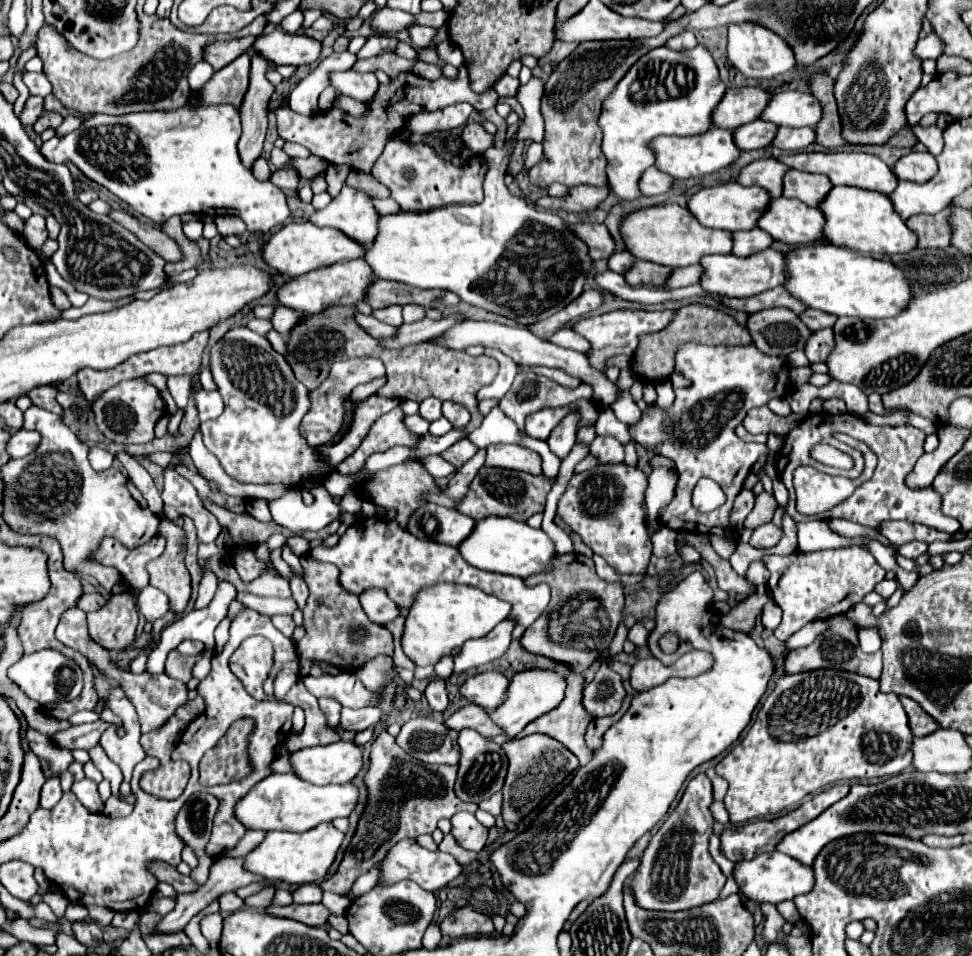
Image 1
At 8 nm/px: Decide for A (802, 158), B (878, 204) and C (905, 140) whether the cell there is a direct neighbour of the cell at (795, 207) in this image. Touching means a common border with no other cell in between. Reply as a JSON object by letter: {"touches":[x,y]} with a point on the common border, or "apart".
{"A":"apart","B":{"touches":[824,222]},"C":"apart"}

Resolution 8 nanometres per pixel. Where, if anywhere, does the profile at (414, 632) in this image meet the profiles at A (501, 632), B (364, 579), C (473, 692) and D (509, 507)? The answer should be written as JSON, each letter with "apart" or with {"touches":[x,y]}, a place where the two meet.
{"A":{"touches":[486,633]},"B":{"touches":[467,585]},"C":"apart","D":"apart"}

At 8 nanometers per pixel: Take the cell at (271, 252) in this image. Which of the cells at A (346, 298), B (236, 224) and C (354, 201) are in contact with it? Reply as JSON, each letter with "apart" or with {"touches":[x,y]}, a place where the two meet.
{"A":{"touches":[323,266]},"B":"apart","C":{"touches":[339,231]}}

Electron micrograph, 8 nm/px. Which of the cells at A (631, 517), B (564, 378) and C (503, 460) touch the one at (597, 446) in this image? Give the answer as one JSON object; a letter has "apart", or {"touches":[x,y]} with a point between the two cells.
{"A":{"touches":[609,464]},"B":"apart","C":"apart"}

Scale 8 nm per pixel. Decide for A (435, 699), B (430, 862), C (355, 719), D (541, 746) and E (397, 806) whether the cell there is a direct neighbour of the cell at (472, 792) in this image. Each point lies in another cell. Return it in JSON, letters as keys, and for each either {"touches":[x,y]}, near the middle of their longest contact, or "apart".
{"A":"apart","B":"apart","C":"apart","D":{"touches":[506,769]},"E":{"touches":[455,792]}}

